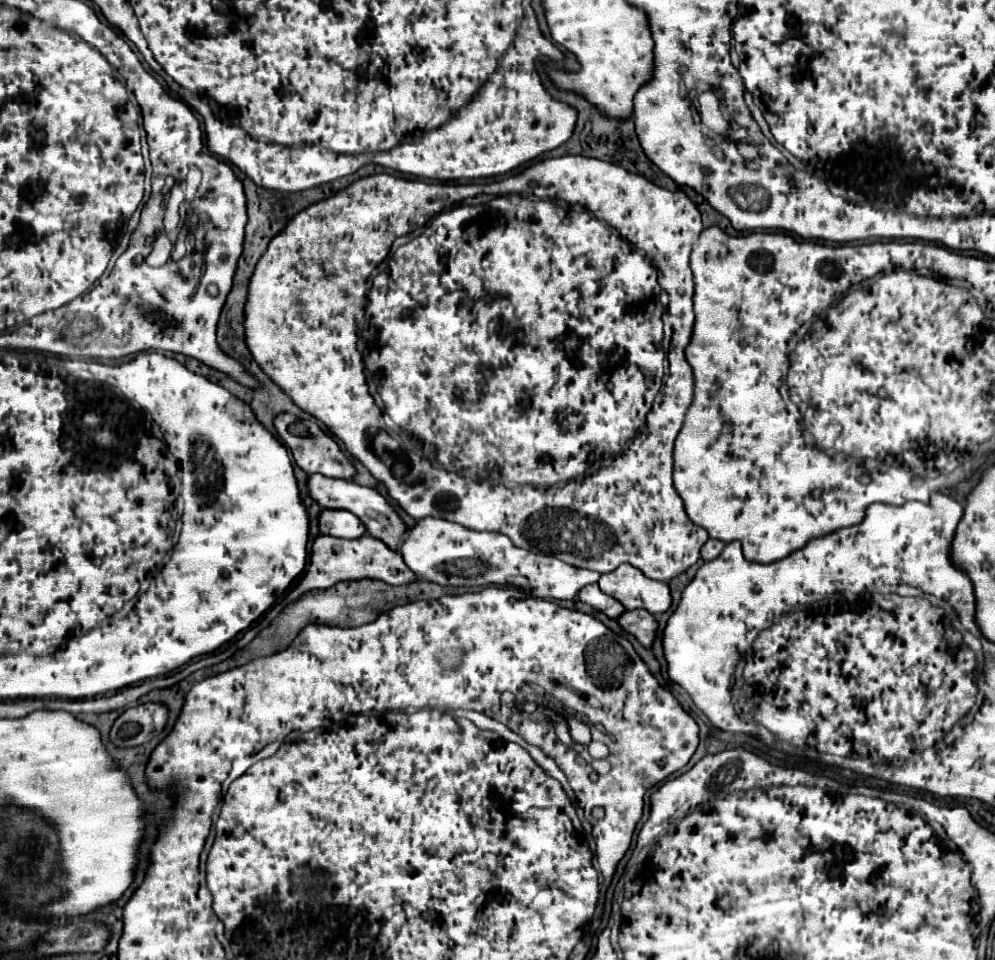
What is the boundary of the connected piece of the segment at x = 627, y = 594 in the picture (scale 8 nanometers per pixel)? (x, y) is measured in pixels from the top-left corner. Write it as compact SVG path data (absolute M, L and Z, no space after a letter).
M621 564L613 572L601 574L599 588L619 600L627 610L645 608L653 616L659 616L669 610L671 594L667 582L649 580L639 568L631 564Z

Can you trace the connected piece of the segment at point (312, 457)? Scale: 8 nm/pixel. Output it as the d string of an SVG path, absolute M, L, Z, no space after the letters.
M279 414L279 416L273 420L273 426L275 426L275 430L279 432L281 440L285 442L285 446L291 448L291 452L295 454L295 462L297 462L307 474L319 472L319 474L323 474L323 476L343 478L343 480L351 480L351 478L355 476L353 464L343 456L343 452L339 450L337 442L335 442L329 434L325 434L315 420L299 420L299 418L293 416L293 414Z

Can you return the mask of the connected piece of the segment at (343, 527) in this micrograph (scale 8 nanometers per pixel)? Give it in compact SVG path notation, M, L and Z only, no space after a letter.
M321 510L319 514L319 530L321 534L329 534L335 538L349 538L355 540L365 534L365 526L357 516L351 516L351 512L345 510Z

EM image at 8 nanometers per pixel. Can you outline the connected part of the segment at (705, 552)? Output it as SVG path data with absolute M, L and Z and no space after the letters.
M709 538L709 540L705 542L705 546L701 548L701 558L703 558L703 560L713 560L713 558L717 558L717 556L721 554L723 546L725 546L725 542Z

